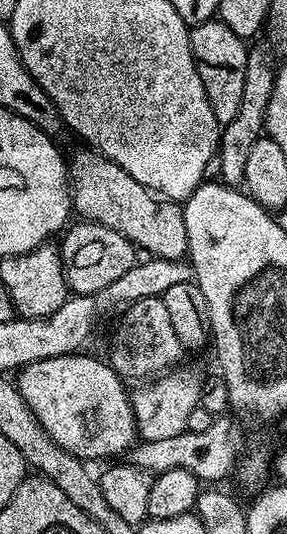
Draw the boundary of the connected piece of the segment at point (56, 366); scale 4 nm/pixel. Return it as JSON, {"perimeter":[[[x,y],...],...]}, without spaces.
{"perimeter":[[[80,351],[24,365],[17,373],[19,394],[35,422],[47,433],[53,444],[84,459],[105,457],[109,453],[119,453],[122,449],[124,452],[137,437],[129,393],[127,389],[123,390],[124,378],[120,377],[106,360],[98,361],[97,358],[86,357],[85,354],[86,352]]]}

